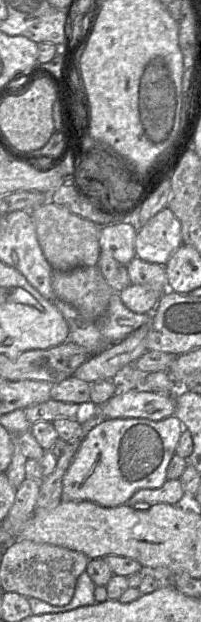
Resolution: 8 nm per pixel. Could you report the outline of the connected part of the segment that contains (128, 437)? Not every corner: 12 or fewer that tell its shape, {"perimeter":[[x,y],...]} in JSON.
{"perimeter":[[175,416],[103,420],[63,477],[63,500],[112,508],[160,488]]}

